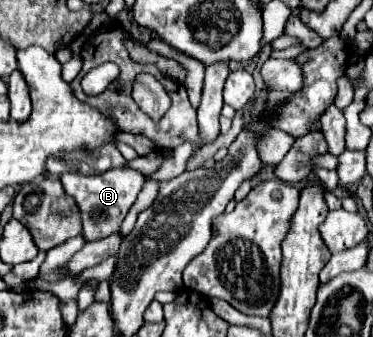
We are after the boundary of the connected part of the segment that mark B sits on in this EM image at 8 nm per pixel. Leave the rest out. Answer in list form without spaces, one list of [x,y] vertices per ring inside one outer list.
[[[113,168],[99,176],[81,176],[81,174],[63,174],[61,176],[63,188],[67,194],[75,198],[81,212],[81,236],[87,242],[107,238],[115,232],[119,232],[123,218],[127,216],[129,208],[137,200],[137,194],[141,192],[145,184],[145,176],[133,168]]]

